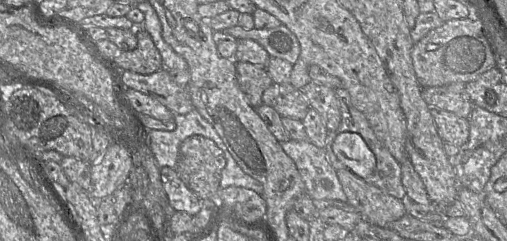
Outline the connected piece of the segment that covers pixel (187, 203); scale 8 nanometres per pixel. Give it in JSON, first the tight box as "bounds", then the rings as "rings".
{"bounds":[160,168,202,216],"rings":[[[160,168],[160,179],[169,203],[175,211],[184,211],[192,216],[200,211],[202,199],[183,183],[175,169]]]}

